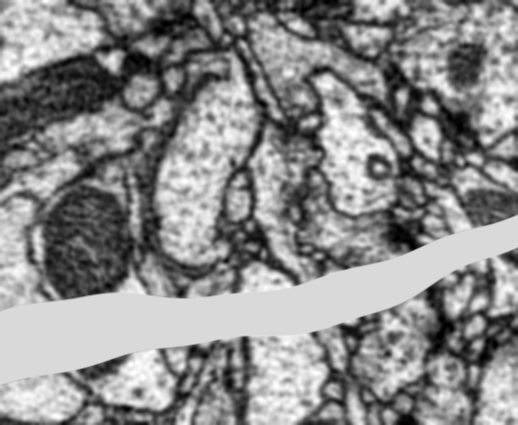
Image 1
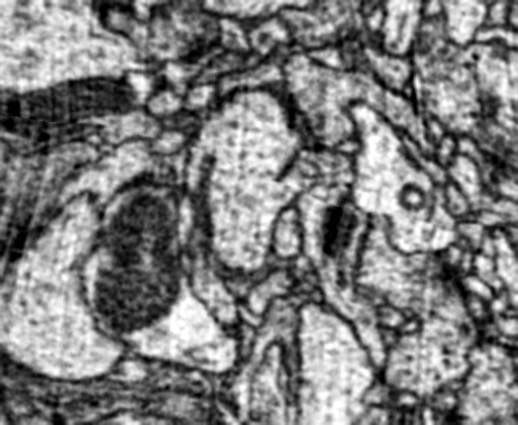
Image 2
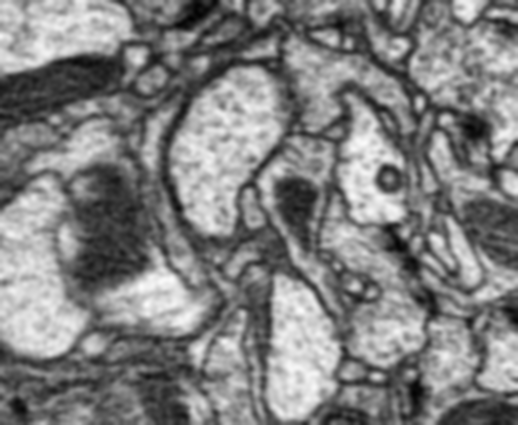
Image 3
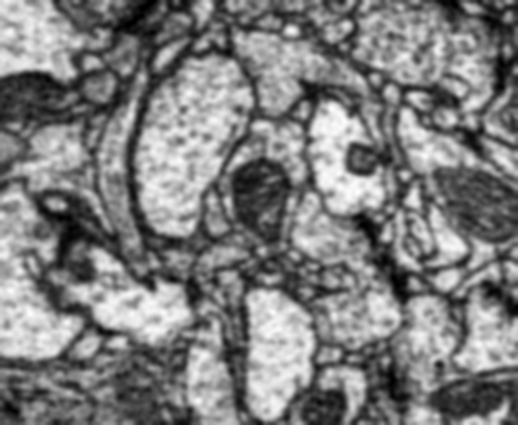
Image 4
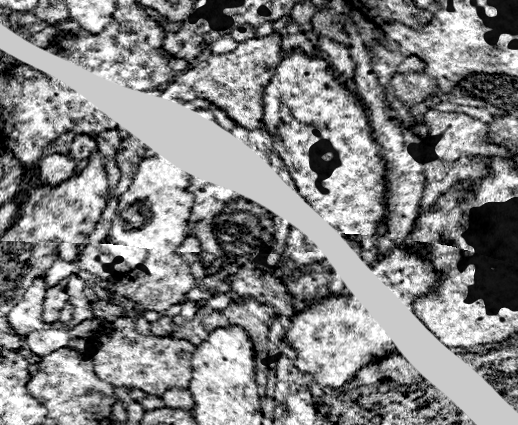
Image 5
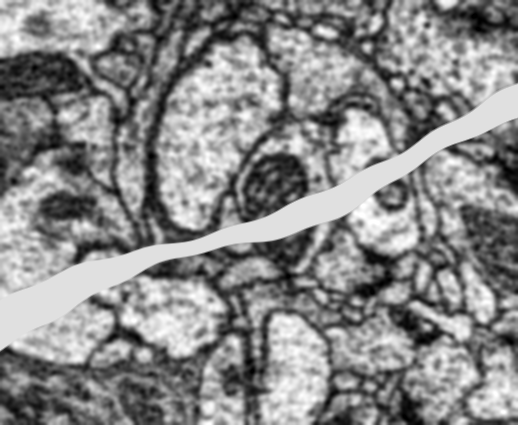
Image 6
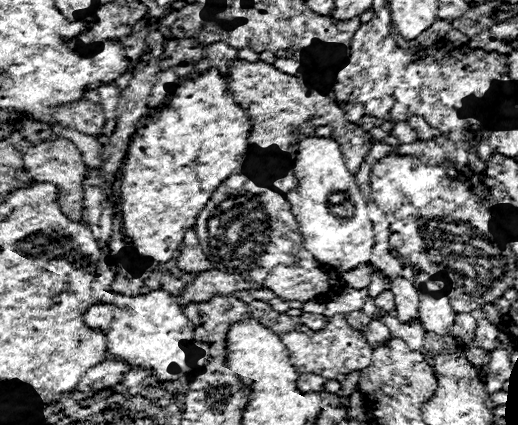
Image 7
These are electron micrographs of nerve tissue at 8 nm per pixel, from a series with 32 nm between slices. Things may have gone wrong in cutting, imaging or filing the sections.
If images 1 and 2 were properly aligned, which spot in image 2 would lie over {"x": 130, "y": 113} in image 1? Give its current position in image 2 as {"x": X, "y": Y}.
{"x": 155, "y": 117}

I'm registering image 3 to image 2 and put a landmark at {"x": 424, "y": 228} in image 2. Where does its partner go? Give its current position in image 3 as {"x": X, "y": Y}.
{"x": 375, "y": 202}

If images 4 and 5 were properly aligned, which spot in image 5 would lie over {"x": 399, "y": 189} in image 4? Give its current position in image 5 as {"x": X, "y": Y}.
{"x": 72, "y": 253}

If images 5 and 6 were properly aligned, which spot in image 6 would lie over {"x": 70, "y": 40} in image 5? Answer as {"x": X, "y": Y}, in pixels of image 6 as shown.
{"x": 467, "y": 17}

